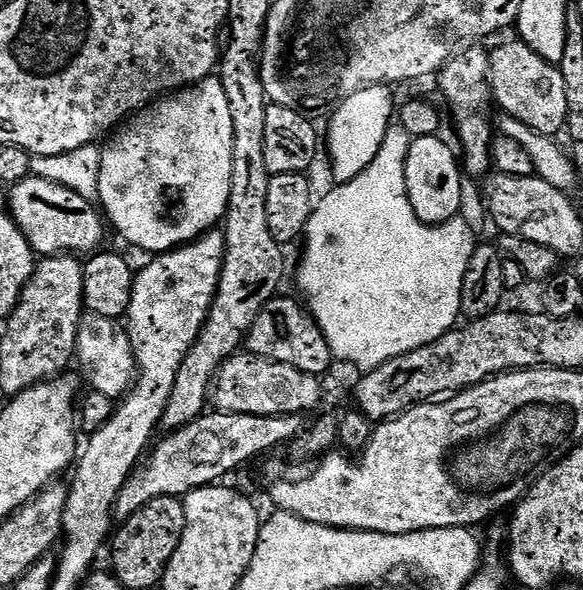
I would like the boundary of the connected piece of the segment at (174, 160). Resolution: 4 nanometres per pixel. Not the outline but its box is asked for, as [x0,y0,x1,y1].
[99,76,233,256]

